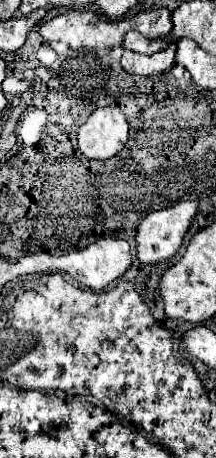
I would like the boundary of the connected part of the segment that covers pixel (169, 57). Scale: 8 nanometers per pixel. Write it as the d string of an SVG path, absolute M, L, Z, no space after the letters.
M171 42L171 46L167 46L161 52L155 52L151 56L145 54L135 54L133 50L123 48L123 56L121 56L121 64L127 72L139 74L139 76L153 76L153 74L161 74L167 72L173 64L175 64L175 50L177 50L177 42Z

